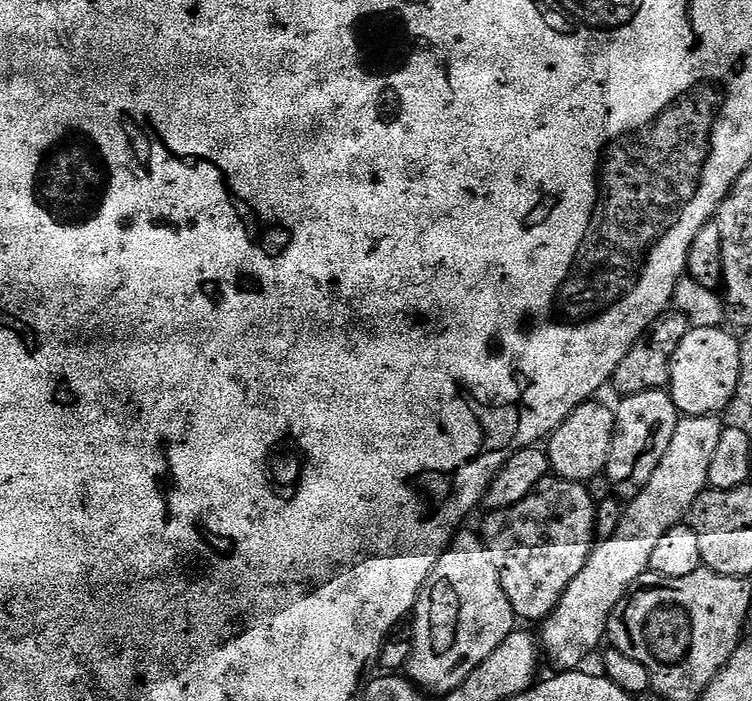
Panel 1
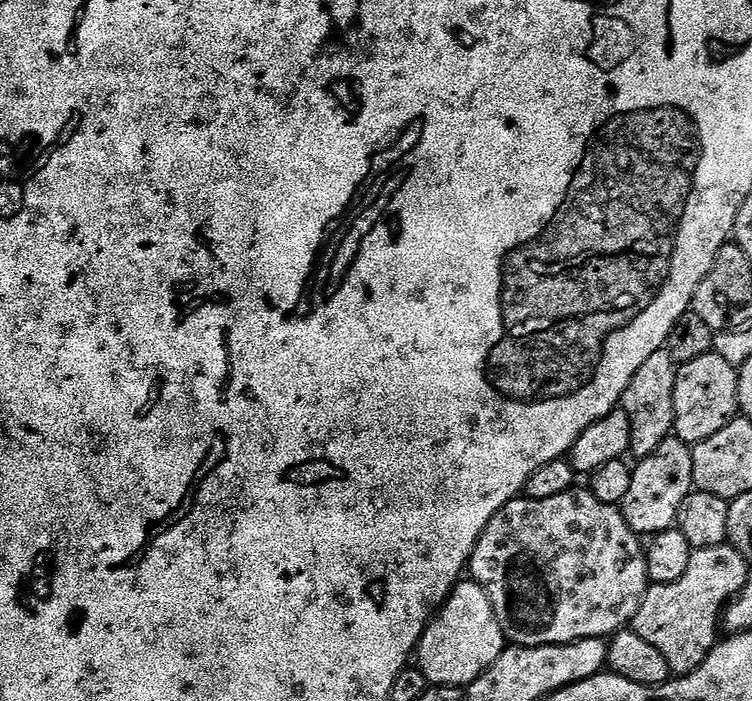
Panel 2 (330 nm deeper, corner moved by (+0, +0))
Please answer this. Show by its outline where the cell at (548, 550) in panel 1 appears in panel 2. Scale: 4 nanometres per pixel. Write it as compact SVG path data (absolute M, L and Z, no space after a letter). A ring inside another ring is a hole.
M573 486L562 494L557 494L554 498L538 498L529 500L527 498L517 498L511 500L486 526L486 530L478 538L476 549L472 552L470 561L470 576L476 583L486 590L490 602L494 606L494 614L500 623L500 629L504 631L505 637L513 645L521 648L533 648L543 644L569 644L575 640L585 640L586 638L611 638L617 632L627 629L631 625L632 619L636 617L636 612L640 609L640 603L644 600L644 594L650 587L648 578L648 558L645 545L641 537L626 522L623 511L617 505L598 502L594 494L587 487Z

